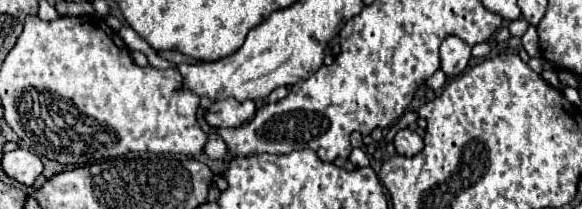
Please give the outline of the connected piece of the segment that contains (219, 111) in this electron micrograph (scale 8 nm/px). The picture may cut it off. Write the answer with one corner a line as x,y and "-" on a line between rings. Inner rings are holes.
225,98
211,104
209,112
205,114
205,120
209,126
231,128
231,126
245,124
255,112
257,112
257,104
253,108
253,100
237,102
235,98

